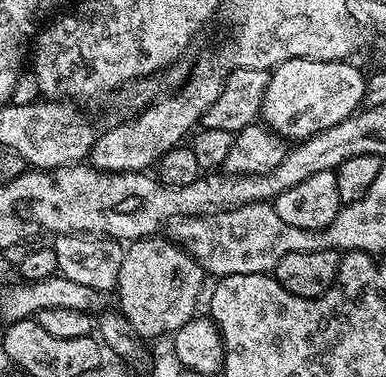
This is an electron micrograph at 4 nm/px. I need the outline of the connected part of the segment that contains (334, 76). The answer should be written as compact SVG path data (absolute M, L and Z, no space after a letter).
M308 58L288 59L274 67L268 91L264 91L261 120L290 143L305 140L328 127L336 127L358 112L366 99L367 74L345 61L313 61Z

